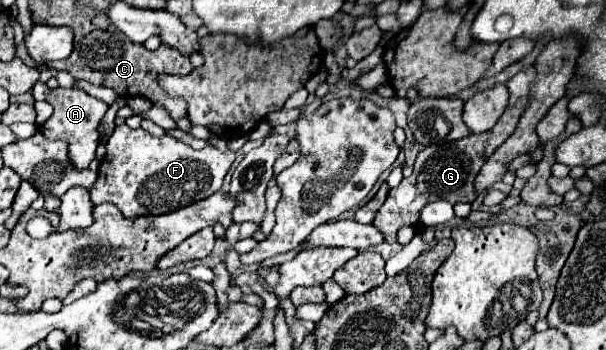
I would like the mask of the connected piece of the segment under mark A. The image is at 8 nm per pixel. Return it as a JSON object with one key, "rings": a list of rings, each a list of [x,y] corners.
{"rings":[[[35,83],[33,97],[35,101],[47,101],[55,107],[53,115],[41,125],[41,133],[51,141],[67,141],[71,165],[75,165],[75,169],[87,169],[89,163],[95,159],[95,149],[99,145],[97,127],[99,127],[101,117],[109,109],[109,105],[103,103],[101,99],[87,95],[83,89],[77,89],[77,87],[75,89],[61,89],[61,87],[49,89],[45,83]]]}

